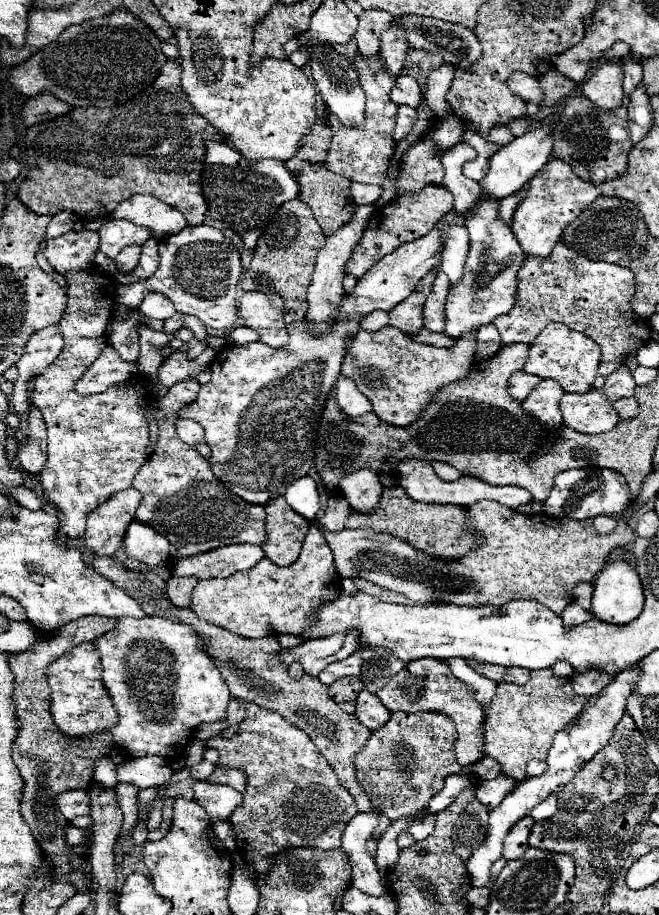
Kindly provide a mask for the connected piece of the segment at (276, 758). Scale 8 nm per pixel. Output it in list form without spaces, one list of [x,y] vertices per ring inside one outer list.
[[[243,701],[247,707],[247,715],[239,725],[239,733],[231,739],[213,737],[207,741],[207,747],[215,747],[219,751],[219,767],[239,769],[247,775],[247,787],[243,791],[243,801],[235,809],[235,819],[231,815],[231,825],[235,823],[235,839],[237,849],[243,853],[247,861],[257,871],[267,871],[271,867],[271,859],[275,853],[287,847],[317,847],[317,849],[339,849],[341,835],[351,817],[357,815],[357,807],[349,791],[337,781],[333,769],[327,765],[325,757],[317,751],[315,743],[301,729],[293,727],[289,721],[271,713],[267,709],[257,707],[255,703]]]

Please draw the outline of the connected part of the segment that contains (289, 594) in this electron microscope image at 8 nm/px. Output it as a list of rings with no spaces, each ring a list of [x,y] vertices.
[[[315,521],[311,523],[309,533],[319,535],[305,537],[301,555],[293,565],[277,567],[267,557],[263,557],[247,571],[237,571],[229,577],[199,579],[193,589],[191,609],[199,619],[243,637],[301,633],[307,629],[307,615],[311,615],[325,601],[335,599],[341,591],[341,577],[335,571],[331,549]]]

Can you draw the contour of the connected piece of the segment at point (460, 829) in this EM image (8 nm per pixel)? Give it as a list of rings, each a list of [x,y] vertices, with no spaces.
[[[475,799],[455,821],[455,831],[451,839],[455,855],[461,861],[467,861],[473,855],[473,851],[483,843],[487,835],[487,817],[487,809],[483,809],[483,805],[479,805],[479,801]]]

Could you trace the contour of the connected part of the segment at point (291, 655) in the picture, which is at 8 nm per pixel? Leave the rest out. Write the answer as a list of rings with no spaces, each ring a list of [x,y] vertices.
[[[323,637],[323,639],[311,639],[301,645],[281,649],[279,659],[285,665],[291,665],[293,661],[299,661],[307,675],[319,675],[327,665],[333,661],[341,661],[355,653],[359,649],[359,641],[355,637]]]

